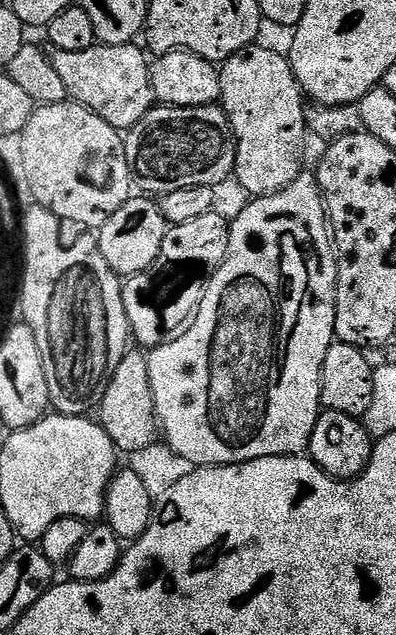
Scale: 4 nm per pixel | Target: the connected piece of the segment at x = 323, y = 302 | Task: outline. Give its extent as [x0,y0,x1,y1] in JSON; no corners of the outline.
[146,172,337,467]

